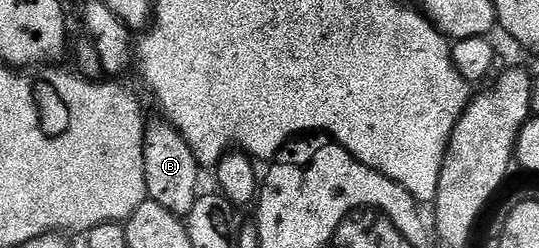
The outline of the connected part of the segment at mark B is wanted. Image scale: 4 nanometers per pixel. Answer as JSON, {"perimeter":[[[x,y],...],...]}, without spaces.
{"perimeter":[[[168,121],[160,122],[150,122],[145,128],[143,173],[147,177],[148,202],[163,205],[163,209],[172,215],[188,217],[199,198],[197,186],[201,183],[203,171],[184,137]]]}

